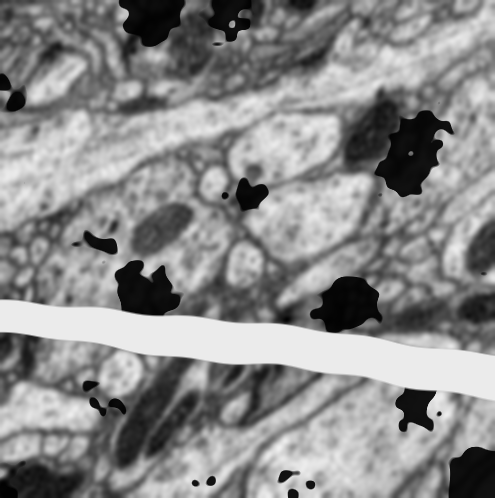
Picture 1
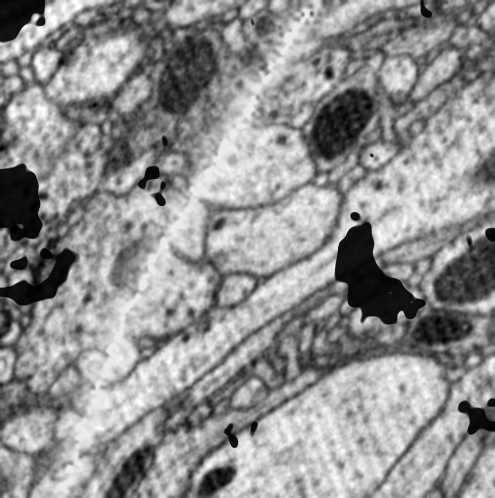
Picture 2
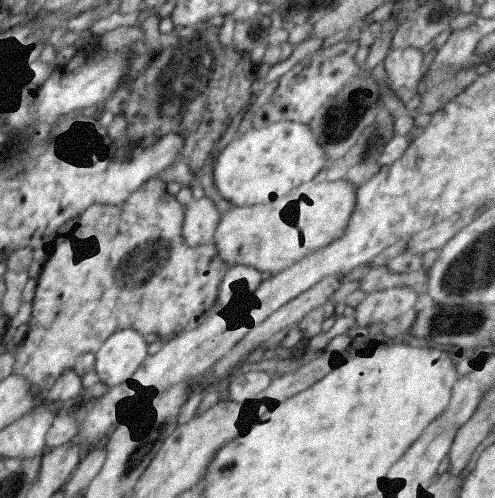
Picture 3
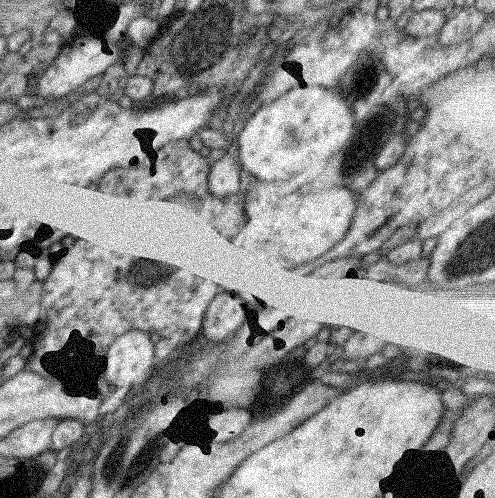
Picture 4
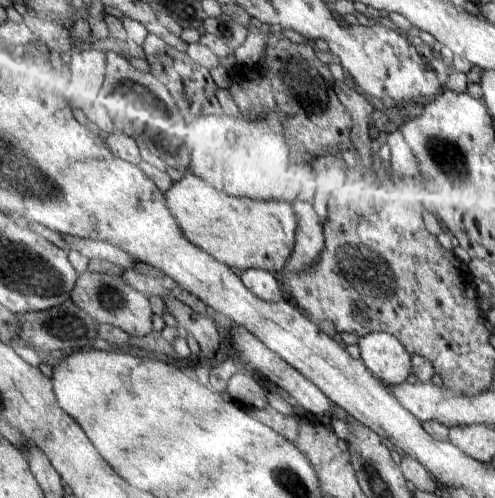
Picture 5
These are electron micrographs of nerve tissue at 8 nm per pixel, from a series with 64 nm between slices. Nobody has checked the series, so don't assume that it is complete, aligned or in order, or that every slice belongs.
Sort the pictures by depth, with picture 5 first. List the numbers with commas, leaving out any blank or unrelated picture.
5, 2, 3, 4, 1

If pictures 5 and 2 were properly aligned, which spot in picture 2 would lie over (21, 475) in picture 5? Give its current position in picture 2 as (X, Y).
(477, 480)

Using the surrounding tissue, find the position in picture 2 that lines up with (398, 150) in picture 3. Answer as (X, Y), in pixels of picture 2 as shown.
(395, 157)

